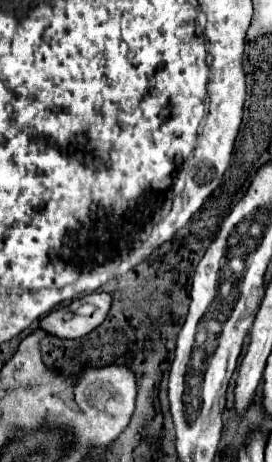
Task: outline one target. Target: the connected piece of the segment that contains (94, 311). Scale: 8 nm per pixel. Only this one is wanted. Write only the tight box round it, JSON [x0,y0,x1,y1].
[40,291,112,339]

